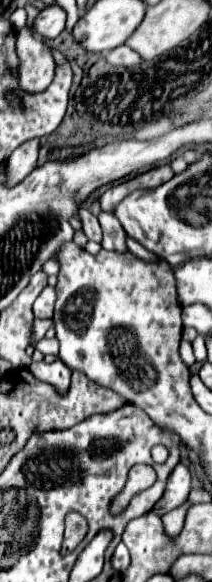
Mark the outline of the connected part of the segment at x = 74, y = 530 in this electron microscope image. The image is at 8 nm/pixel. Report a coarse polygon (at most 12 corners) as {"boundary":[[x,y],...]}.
{"boundary":[[75,514],[65,518],[61,552],[69,554],[85,538],[87,522]]}

